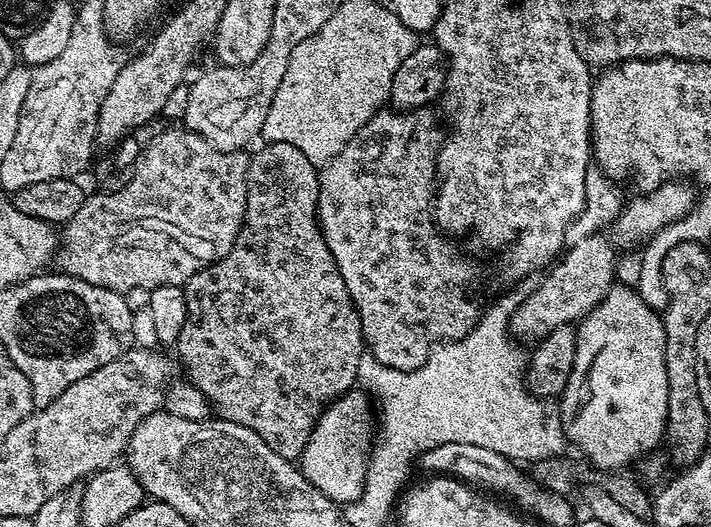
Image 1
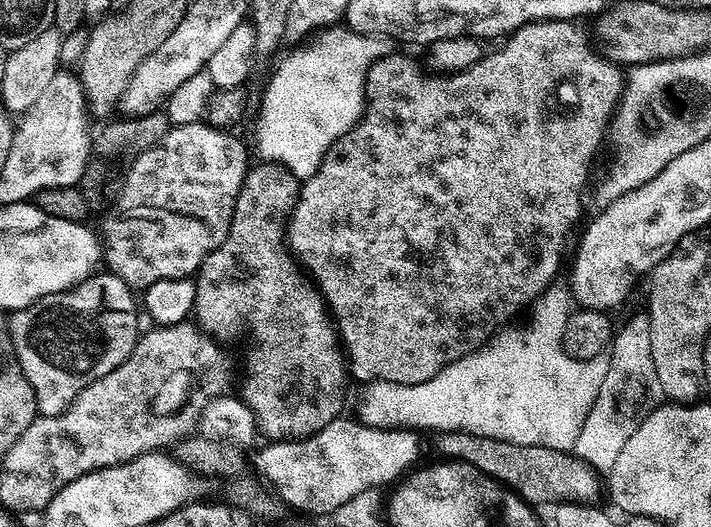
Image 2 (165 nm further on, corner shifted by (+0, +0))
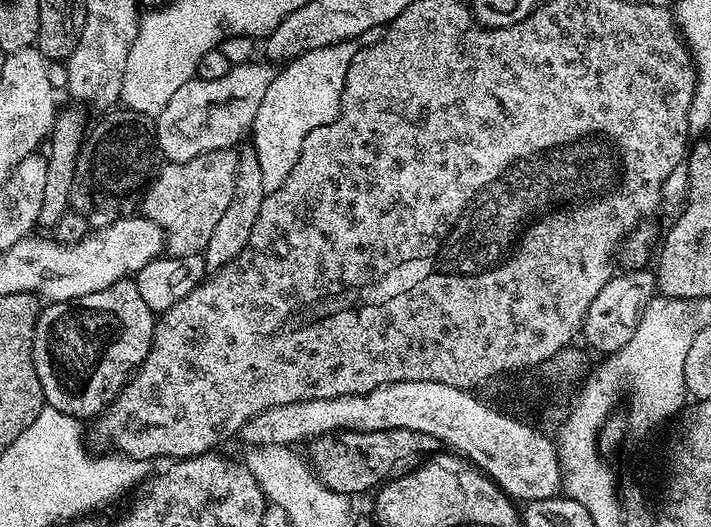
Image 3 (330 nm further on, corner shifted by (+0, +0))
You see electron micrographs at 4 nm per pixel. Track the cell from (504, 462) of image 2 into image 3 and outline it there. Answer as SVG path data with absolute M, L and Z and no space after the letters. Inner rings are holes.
M344 430L318 436L308 446L306 456L316 477L330 490L349 498L355 497L355 492L371 493L394 477L413 472L442 448L434 434L422 434L419 430Z

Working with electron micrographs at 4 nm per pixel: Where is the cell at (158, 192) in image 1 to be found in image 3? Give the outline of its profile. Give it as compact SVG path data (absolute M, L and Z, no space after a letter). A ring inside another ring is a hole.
M226 148L210 150L186 162L165 163L157 171L142 197L142 212L163 230L167 255L203 253L210 234L214 234L214 226L218 226L226 206L230 206L230 198L234 198L237 170L238 155L232 148Z

